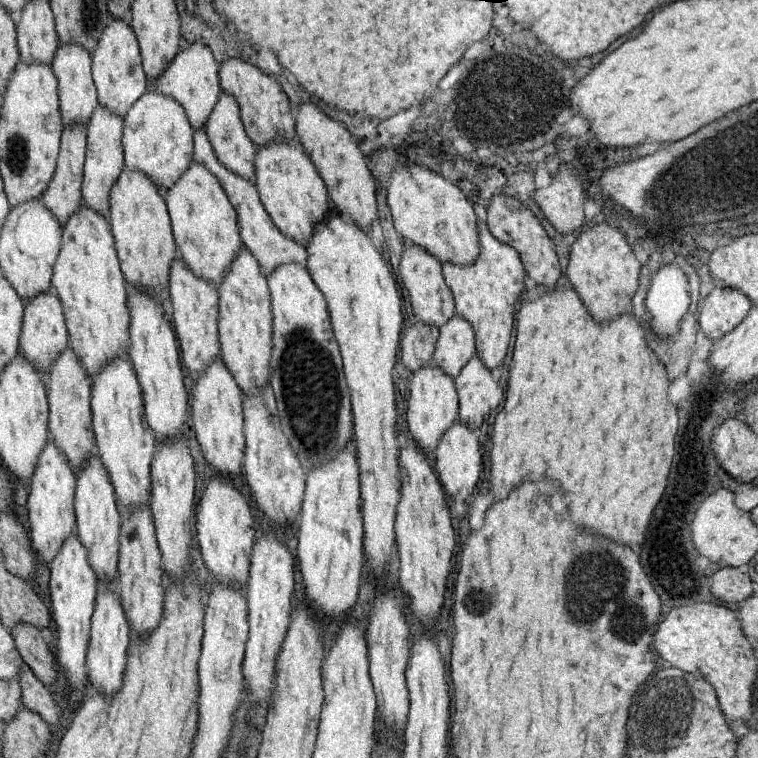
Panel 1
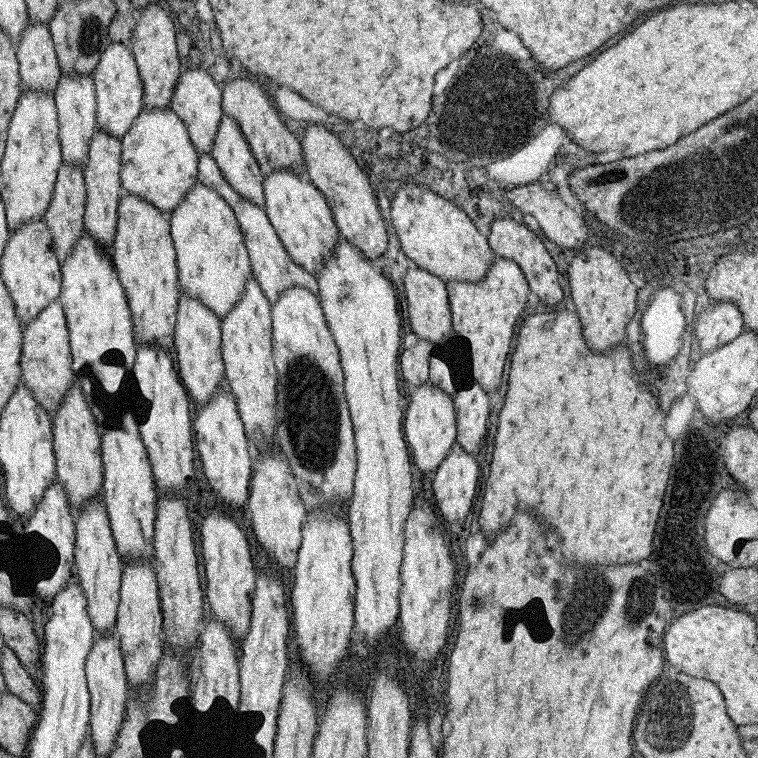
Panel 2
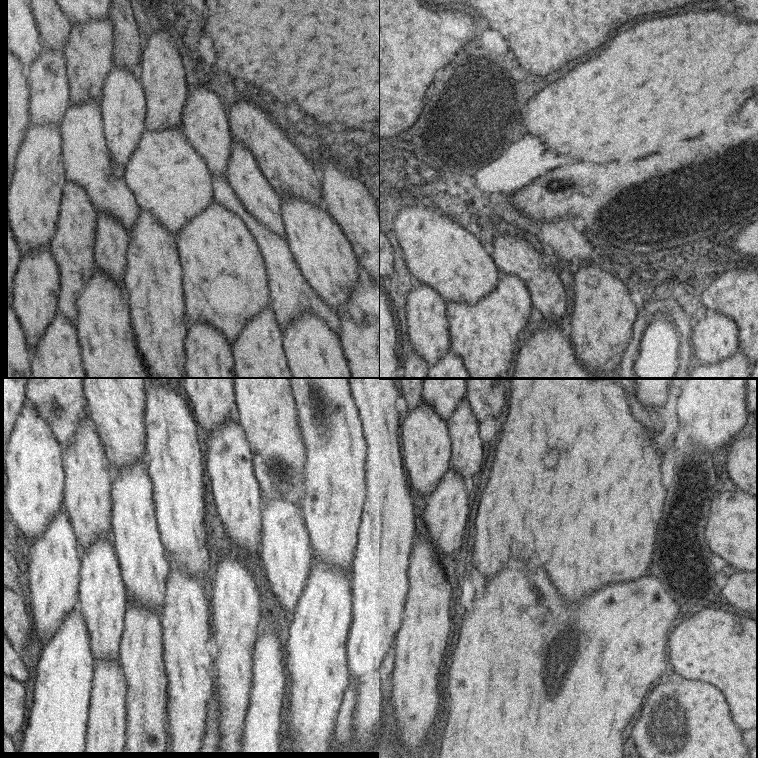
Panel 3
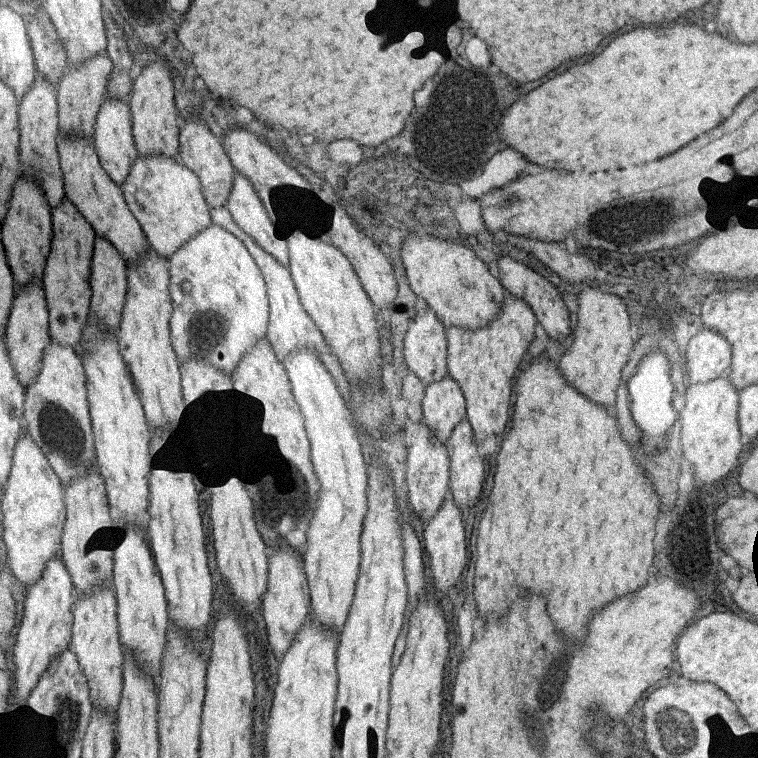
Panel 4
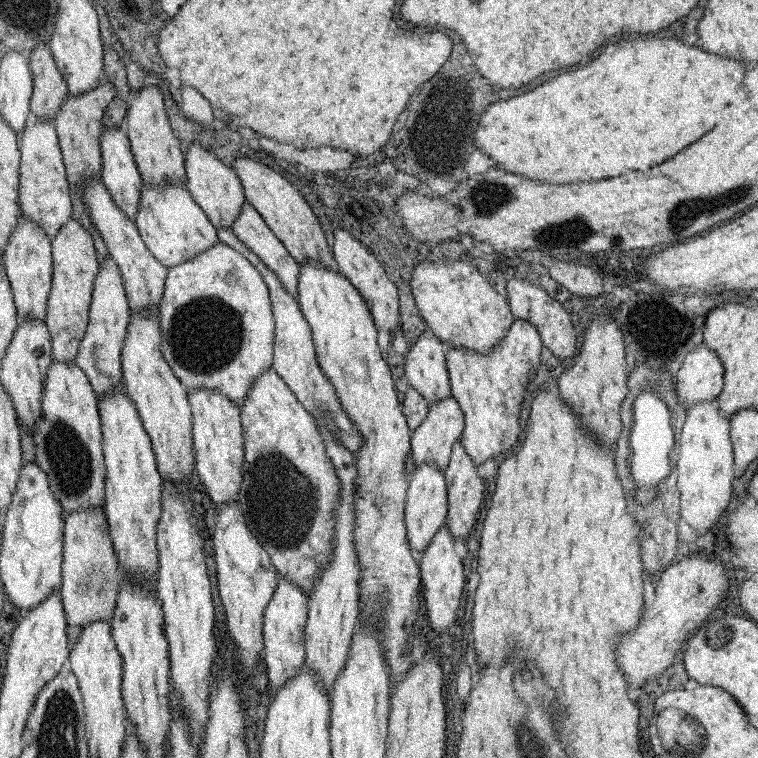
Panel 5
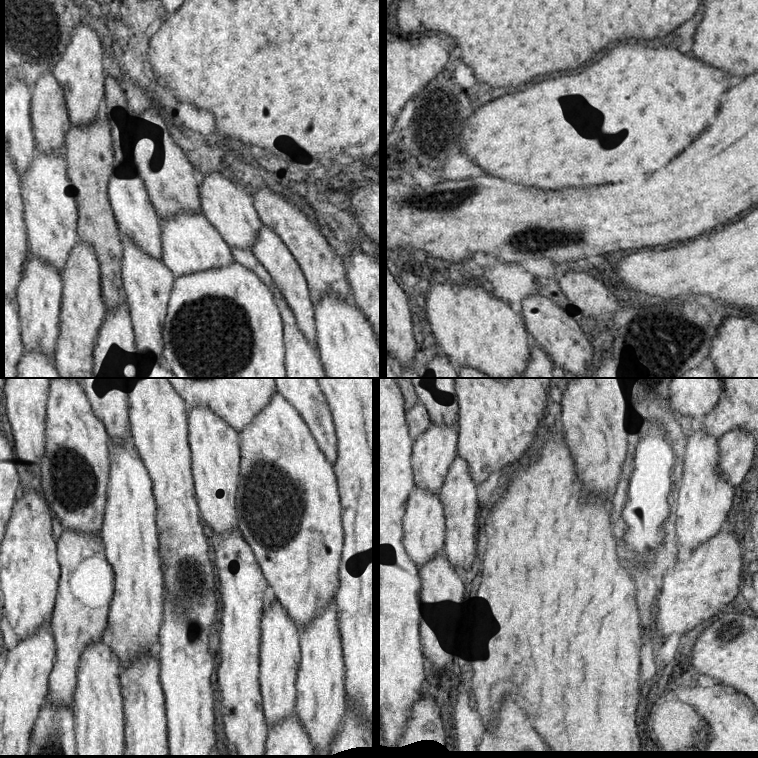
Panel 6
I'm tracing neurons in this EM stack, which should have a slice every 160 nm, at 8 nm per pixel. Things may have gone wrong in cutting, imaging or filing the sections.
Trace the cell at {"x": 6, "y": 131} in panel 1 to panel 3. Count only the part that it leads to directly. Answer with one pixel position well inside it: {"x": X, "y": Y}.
{"x": 32, "y": 209}

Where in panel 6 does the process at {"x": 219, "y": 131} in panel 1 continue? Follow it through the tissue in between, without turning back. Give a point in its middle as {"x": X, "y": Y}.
{"x": 272, "y": 254}

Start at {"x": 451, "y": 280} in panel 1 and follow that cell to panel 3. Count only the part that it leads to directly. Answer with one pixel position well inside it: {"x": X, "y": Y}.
{"x": 485, "y": 335}

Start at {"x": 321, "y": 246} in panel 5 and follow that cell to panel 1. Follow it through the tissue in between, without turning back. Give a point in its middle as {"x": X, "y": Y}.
{"x": 264, "y": 110}

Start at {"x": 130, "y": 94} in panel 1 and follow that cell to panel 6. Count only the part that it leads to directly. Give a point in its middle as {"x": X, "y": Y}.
{"x": 132, "y": 209}

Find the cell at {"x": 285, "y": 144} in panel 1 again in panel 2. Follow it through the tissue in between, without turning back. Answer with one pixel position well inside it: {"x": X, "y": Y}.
{"x": 299, "y": 214}

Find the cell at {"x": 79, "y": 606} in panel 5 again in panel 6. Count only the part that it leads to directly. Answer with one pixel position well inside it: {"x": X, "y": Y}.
{"x": 80, "y": 617}

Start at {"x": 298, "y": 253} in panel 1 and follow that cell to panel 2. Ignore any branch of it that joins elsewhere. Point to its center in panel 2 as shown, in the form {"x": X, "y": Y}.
{"x": 274, "y": 271}

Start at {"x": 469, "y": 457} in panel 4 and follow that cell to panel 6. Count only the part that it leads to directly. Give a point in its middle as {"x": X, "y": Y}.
{"x": 458, "y": 496}

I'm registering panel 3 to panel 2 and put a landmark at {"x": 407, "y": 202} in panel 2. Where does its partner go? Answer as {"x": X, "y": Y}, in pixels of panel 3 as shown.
{"x": 408, "y": 200}

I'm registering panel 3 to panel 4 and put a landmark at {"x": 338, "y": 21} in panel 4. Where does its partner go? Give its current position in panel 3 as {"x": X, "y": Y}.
{"x": 346, "y": 18}

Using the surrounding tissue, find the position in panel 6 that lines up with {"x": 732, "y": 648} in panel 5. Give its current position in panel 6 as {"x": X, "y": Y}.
{"x": 733, "y": 641}

